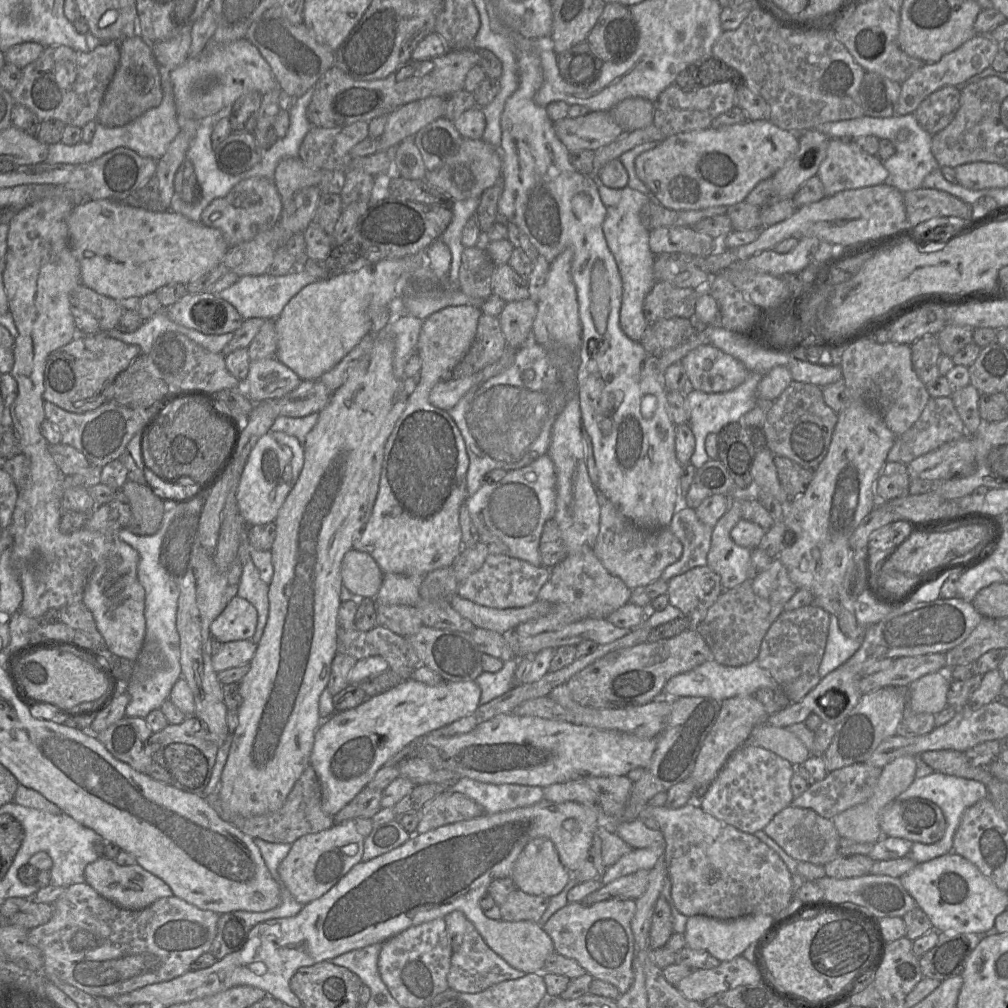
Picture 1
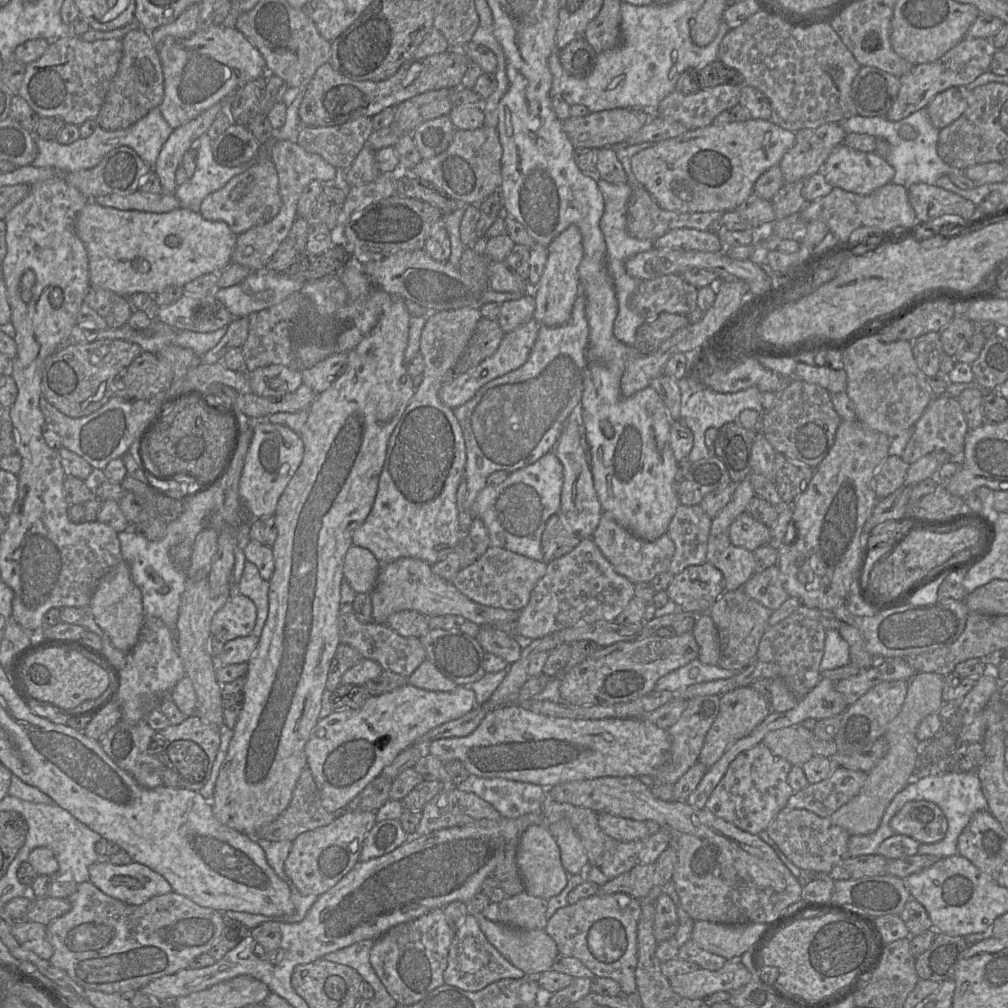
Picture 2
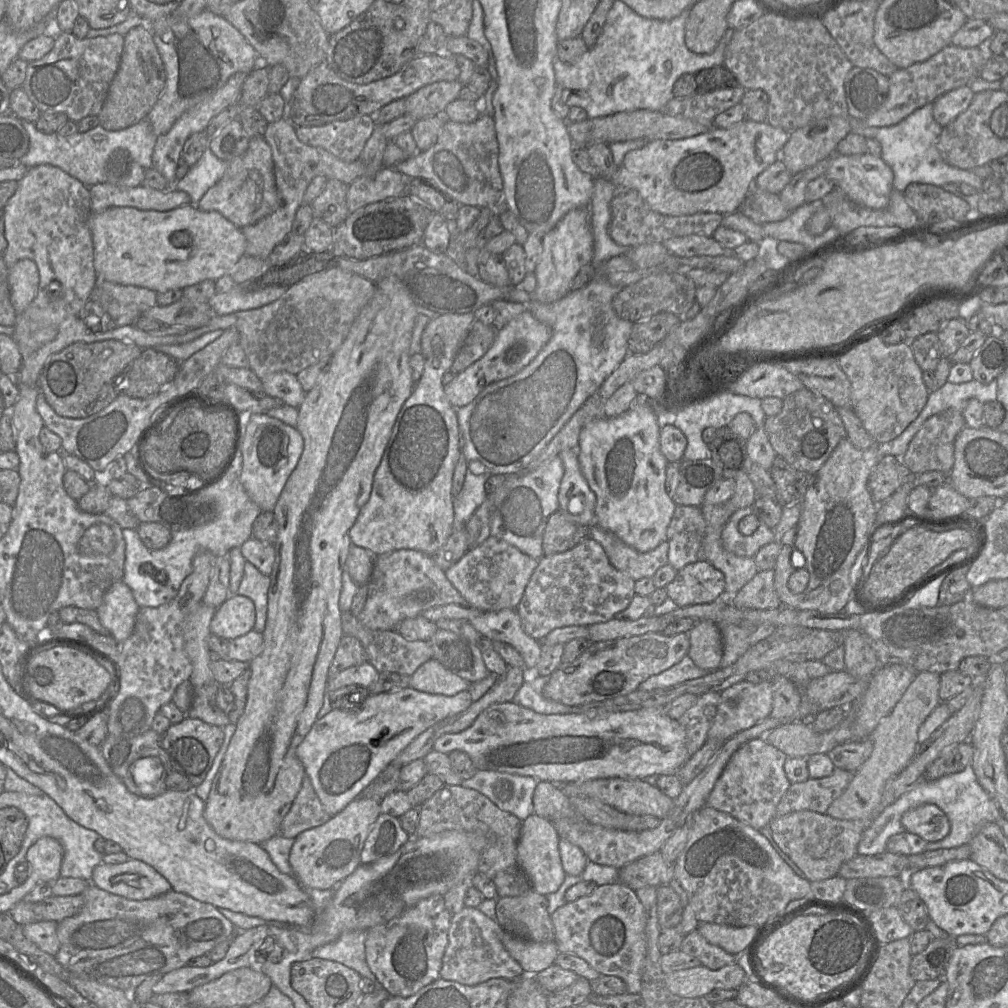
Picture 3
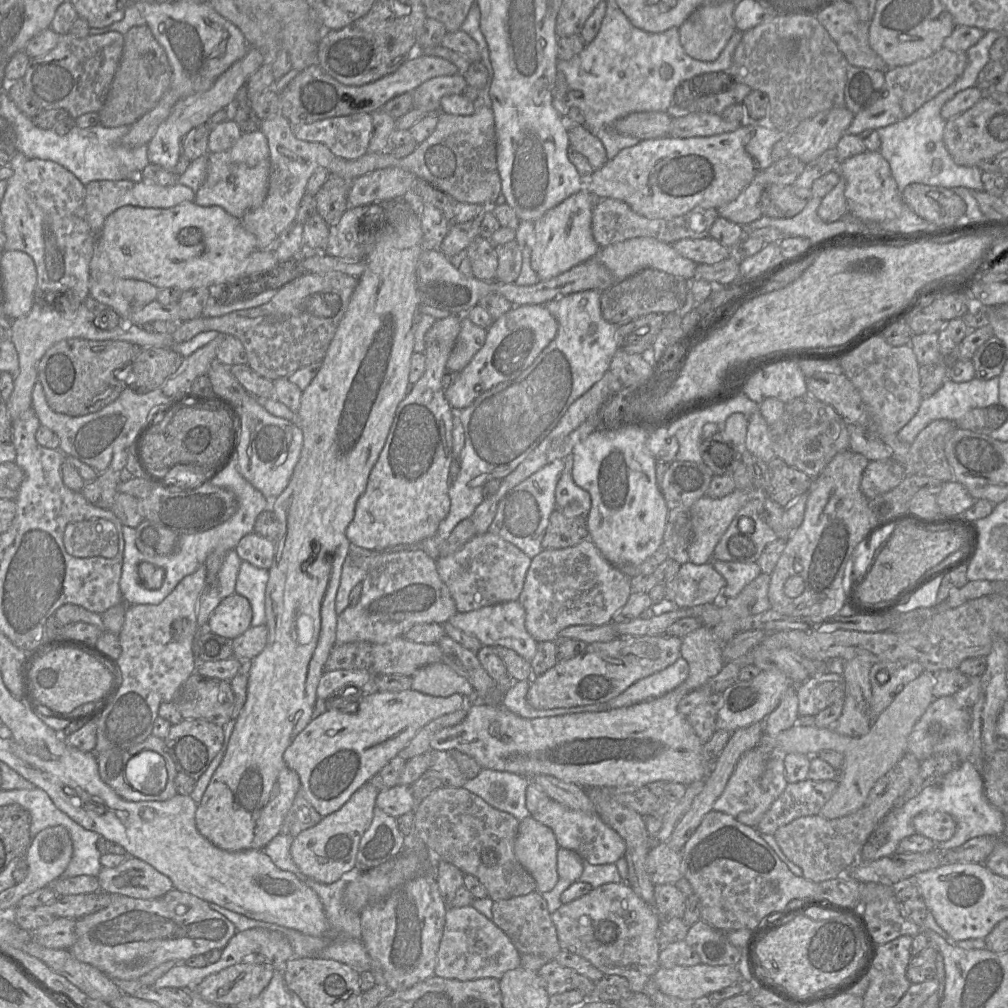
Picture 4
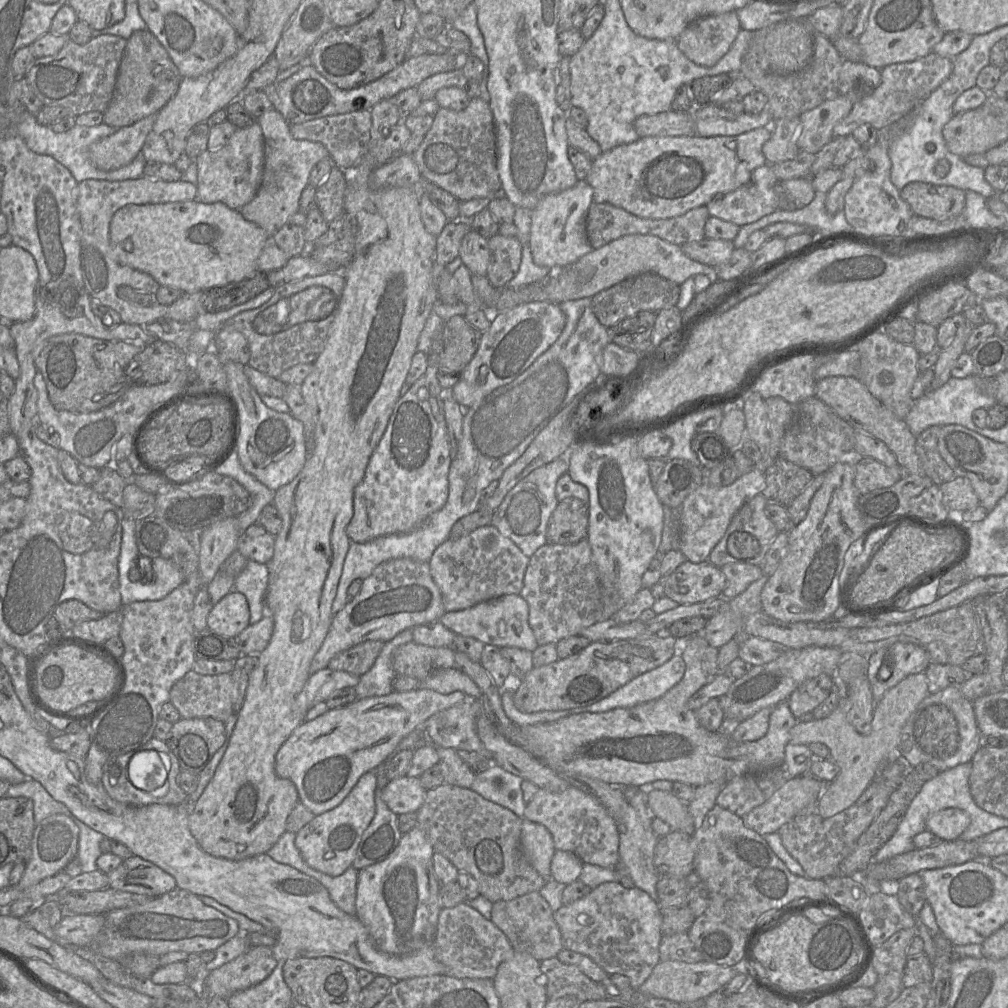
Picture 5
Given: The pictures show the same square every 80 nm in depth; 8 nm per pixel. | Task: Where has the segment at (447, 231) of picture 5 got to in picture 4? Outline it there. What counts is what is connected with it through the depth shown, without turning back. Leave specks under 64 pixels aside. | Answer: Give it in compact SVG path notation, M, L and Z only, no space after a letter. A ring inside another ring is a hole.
M478 214L473 220L465 223L450 222L449 230L439 246L439 250L447 257L460 253L479 236L483 214Z

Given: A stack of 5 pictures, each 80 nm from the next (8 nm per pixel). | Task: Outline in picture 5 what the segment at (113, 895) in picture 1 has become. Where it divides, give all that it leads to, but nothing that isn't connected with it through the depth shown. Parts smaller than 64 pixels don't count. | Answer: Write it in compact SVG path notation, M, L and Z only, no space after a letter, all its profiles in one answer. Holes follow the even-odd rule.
M135 855L123 860L121 865L107 876L109 887L148 897L161 896L177 887L173 876Z

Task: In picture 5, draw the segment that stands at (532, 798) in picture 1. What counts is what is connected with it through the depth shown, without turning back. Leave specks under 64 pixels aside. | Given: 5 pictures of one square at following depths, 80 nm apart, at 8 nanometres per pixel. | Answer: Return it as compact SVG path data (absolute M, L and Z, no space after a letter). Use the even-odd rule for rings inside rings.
M491 764L485 771L476 775L470 789L522 818L526 806L521 789L522 781L521 777L497 764Z

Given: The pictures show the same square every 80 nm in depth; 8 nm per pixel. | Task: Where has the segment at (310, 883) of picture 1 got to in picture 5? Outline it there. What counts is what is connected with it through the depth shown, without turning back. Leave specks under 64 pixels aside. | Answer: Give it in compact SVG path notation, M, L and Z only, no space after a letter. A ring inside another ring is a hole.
M364 773L338 806L316 815L296 833L295 845L308 866L329 876L339 876L352 866L362 834L375 815L376 788L375 773Z

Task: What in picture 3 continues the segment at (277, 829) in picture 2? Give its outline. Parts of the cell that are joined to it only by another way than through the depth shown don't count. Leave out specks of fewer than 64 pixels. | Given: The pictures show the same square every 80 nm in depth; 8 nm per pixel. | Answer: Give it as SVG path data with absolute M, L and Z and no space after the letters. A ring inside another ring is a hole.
M305 775L297 796L280 824L278 835L295 839L303 831L324 824L331 817L323 808L310 778Z

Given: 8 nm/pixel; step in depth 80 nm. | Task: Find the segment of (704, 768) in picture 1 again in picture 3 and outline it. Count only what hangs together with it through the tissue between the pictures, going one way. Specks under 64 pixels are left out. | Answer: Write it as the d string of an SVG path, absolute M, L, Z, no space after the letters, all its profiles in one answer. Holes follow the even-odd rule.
M746 680L740 681L720 693L720 703L708 731L707 740L726 742L739 732L751 728L767 718L772 711L773 686L771 680L757 684Z

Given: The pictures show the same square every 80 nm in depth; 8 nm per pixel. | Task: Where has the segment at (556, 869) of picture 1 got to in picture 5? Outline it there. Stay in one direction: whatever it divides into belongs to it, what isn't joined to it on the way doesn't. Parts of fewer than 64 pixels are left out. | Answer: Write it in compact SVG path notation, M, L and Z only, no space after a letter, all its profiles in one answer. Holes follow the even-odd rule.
M522 817L521 848L524 856L544 878L551 878L551 860L555 853L553 838L548 829Z

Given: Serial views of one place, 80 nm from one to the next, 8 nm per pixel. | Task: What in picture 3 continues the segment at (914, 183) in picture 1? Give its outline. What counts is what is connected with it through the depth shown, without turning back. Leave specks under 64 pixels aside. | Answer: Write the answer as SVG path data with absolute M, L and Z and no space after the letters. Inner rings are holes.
M933 103L915 110L901 122L888 127L867 126L861 121L852 121L852 132L865 138L874 138L882 145L881 157L891 167L894 173L893 188L904 193L910 183L944 184L966 183L978 191L982 191L983 179L972 170L964 170L946 163L939 150L938 142L943 127L933 117Z

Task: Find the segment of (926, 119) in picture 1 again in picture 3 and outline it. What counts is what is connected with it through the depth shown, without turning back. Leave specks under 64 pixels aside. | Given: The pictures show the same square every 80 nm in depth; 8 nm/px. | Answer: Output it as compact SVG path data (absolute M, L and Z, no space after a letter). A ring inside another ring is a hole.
M969 86L951 90L933 102L933 117L942 127L945 127L971 104L975 93Z

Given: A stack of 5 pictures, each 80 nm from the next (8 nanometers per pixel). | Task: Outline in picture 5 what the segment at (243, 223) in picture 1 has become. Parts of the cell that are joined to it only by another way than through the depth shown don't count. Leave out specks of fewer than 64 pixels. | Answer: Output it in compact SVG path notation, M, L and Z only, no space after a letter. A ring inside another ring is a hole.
M255 121L247 128L236 129L227 144L215 151L208 149L195 159L197 165L197 201L204 204L223 203L240 210L256 195L264 168L264 138Z

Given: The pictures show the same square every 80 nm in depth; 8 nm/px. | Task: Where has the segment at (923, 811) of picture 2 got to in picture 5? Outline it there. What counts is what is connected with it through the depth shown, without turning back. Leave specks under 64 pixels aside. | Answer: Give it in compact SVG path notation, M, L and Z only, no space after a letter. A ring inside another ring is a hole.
M949 808L929 816L926 830L942 841L955 841L969 827L970 822L970 816L965 811Z

